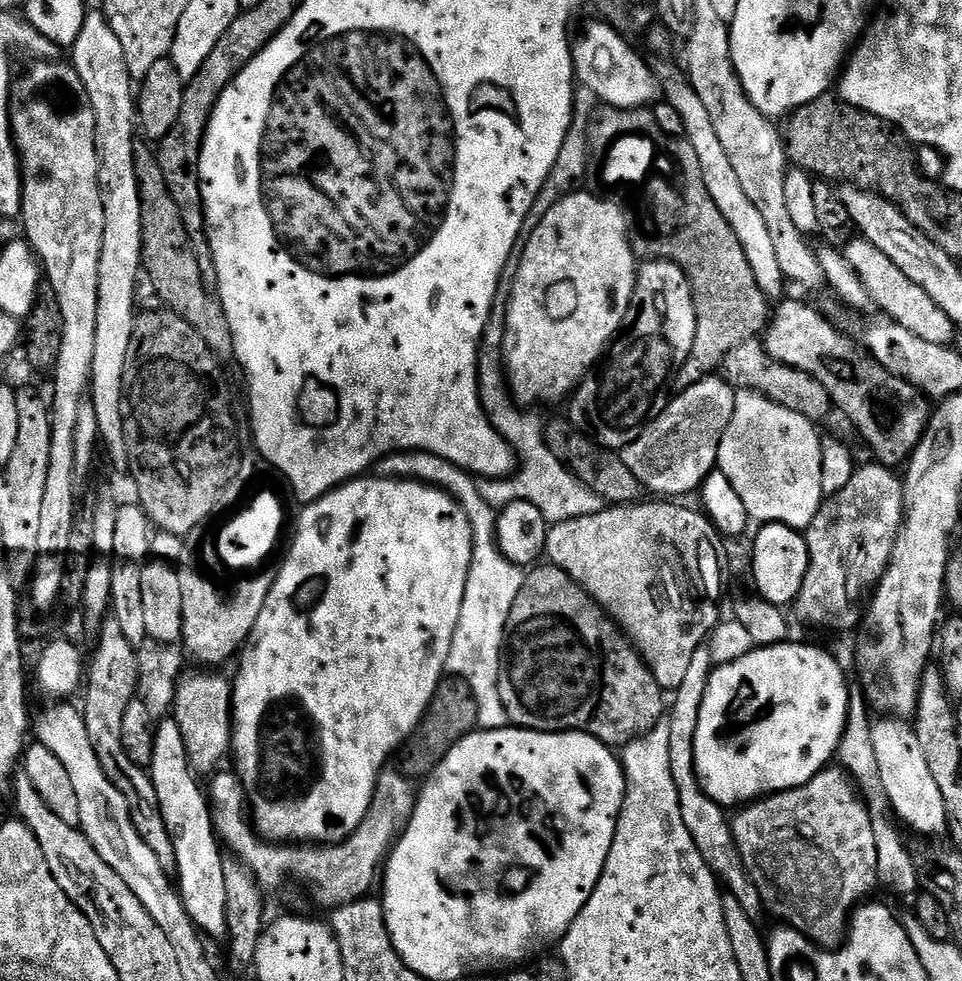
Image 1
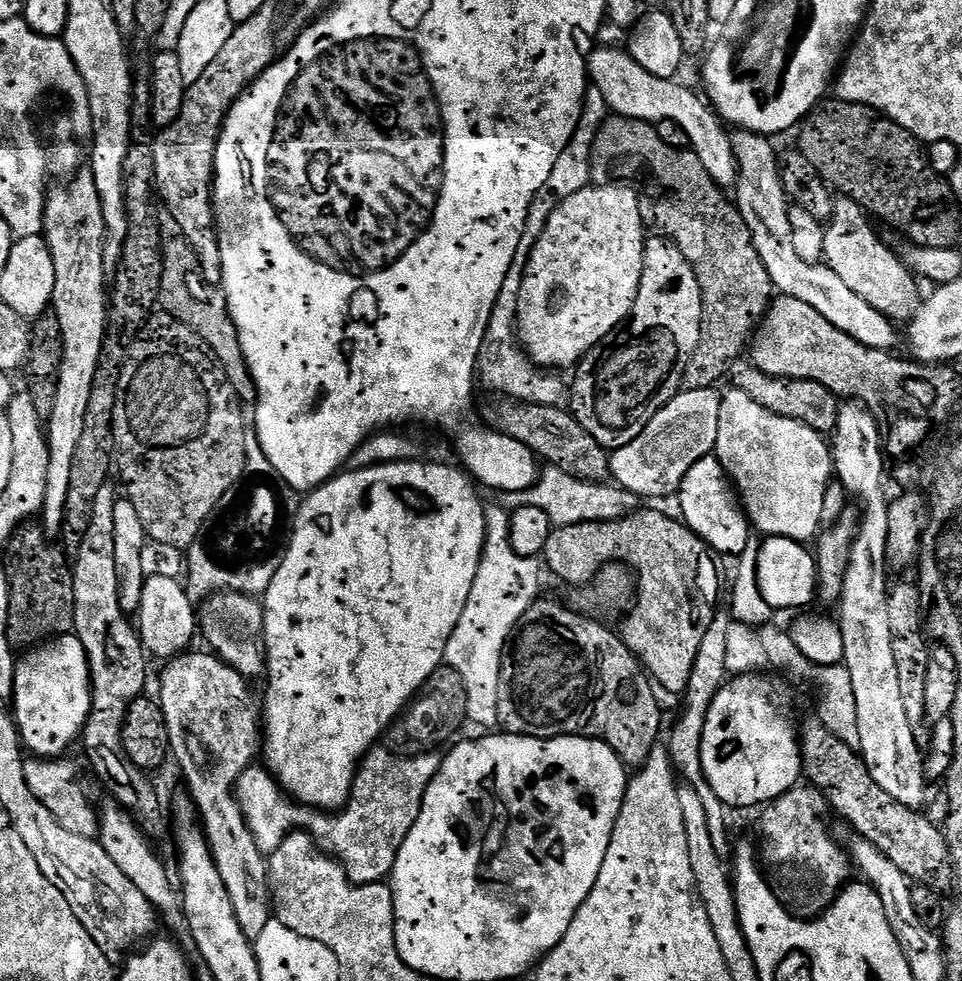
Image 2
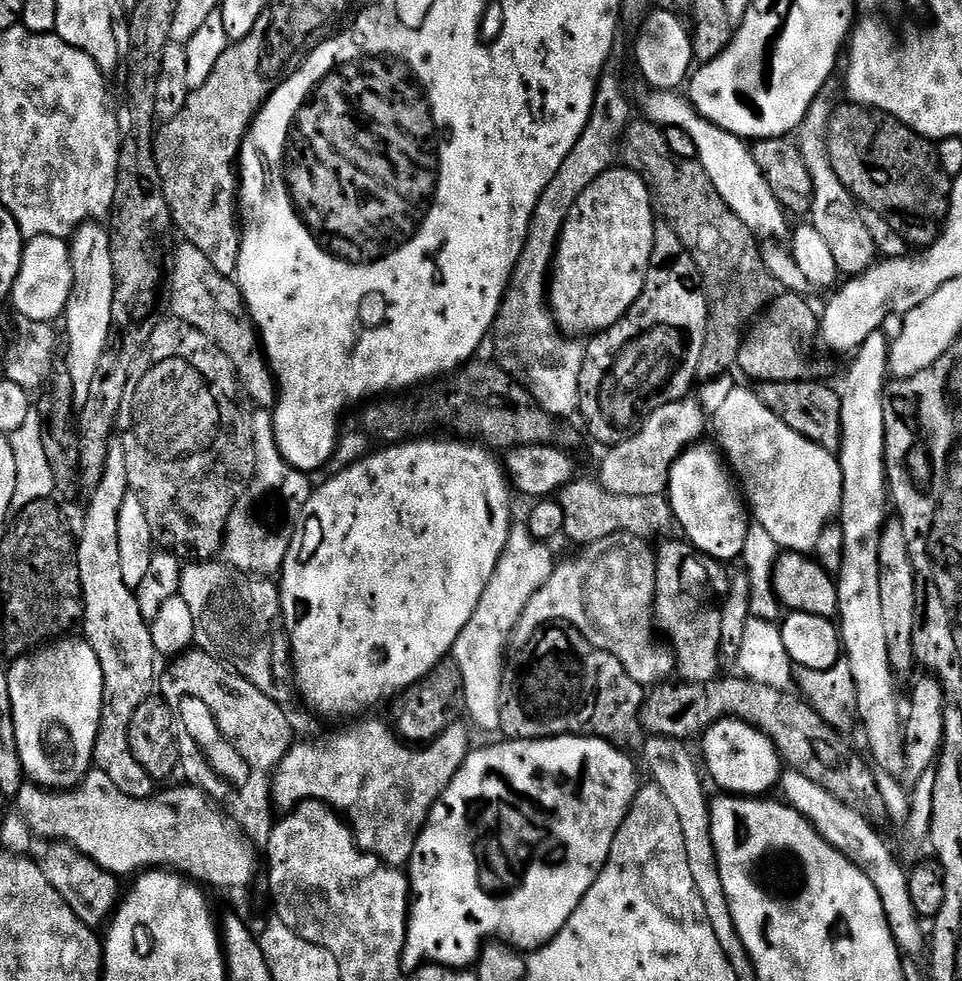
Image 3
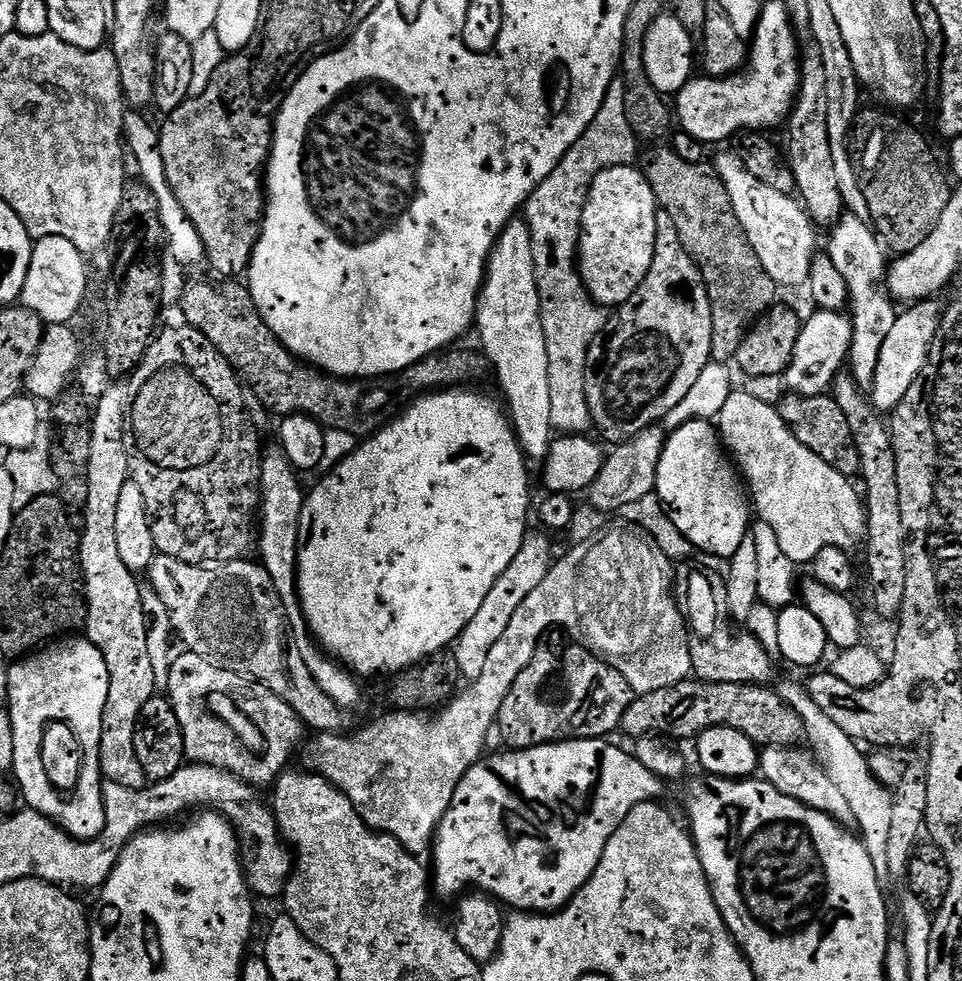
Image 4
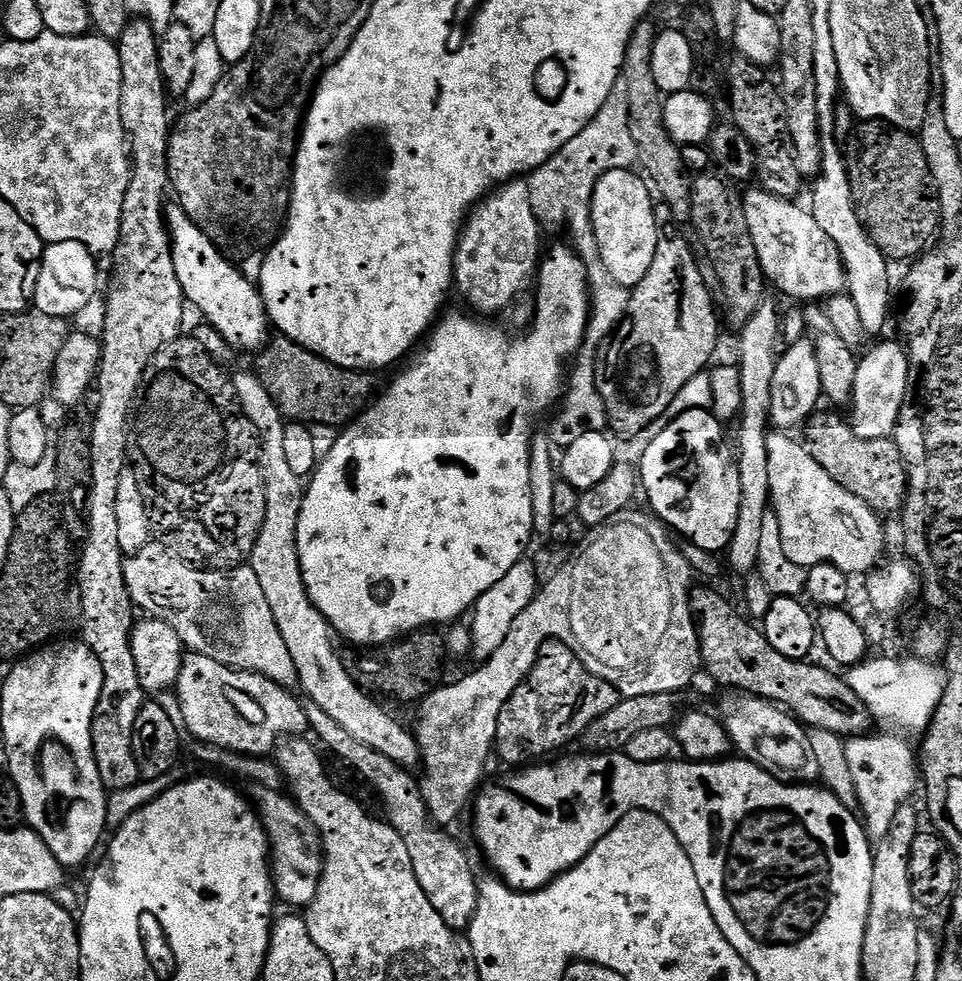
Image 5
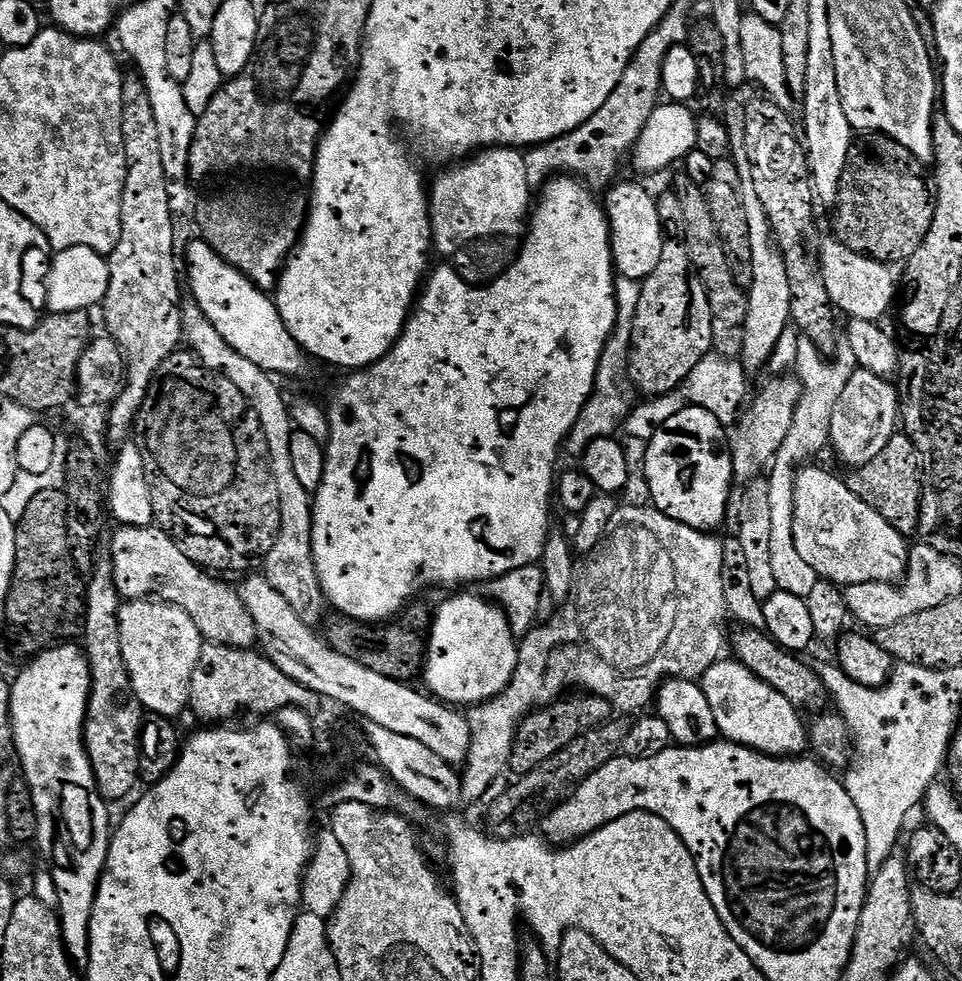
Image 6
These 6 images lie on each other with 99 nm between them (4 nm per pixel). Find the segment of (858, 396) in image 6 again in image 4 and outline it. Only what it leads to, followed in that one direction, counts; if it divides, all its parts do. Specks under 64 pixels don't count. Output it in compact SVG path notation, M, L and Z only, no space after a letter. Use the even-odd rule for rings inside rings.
M916 302L905 307L908 309L897 315L890 335L882 346L882 354L878 354L878 370L874 370L870 403L880 414L891 414L896 409L928 360L934 338L942 328L941 305L932 303L936 302Z

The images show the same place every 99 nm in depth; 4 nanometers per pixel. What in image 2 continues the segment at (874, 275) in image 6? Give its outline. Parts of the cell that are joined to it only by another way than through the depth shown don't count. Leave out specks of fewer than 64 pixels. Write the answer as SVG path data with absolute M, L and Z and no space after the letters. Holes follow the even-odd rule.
M600 48L593 56L587 57L587 62L591 83L602 90L602 98L606 98L609 109L615 115L649 122L669 120L676 123L686 132L691 151L698 154L716 184L728 190L737 183L736 155L729 129L722 123L721 117L707 103L704 105L690 89L683 88L675 79L663 80L648 73L624 50Z

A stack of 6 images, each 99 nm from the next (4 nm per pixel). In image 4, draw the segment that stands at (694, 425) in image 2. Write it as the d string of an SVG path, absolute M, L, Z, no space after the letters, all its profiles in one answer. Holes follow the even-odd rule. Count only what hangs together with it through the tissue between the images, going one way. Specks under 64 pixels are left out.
M653 426L642 430L634 438L617 443L611 453L607 453L598 478L586 489L587 503L597 512L611 514L623 513L639 505L642 498L653 495L656 490L656 471L660 455L664 449L666 432L663 427ZM624 508L624 509L623 509Z

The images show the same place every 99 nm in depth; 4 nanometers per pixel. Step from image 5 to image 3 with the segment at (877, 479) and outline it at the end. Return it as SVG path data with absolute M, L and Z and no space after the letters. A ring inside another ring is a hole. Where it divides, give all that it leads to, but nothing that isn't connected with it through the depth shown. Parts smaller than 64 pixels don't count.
M815 379L795 380L794 382L760 382L755 385L754 391L765 406L790 430L814 441L822 450L836 454L840 450L842 438L842 410L840 409L840 392L837 389L827 388Z

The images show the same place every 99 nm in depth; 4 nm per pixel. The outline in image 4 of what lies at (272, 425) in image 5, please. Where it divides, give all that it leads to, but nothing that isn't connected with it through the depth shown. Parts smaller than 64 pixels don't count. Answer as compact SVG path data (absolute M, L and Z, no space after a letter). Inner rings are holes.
M275 451L269 456L267 453L260 462L262 513L258 518L258 548L260 544L258 560L263 564L266 574L270 574L270 582L274 582L274 590L278 590L288 626L292 629L292 641L298 646L298 654L302 654L302 662L310 666L310 674L314 674L314 682L322 686L324 693L341 710L349 710L348 708L354 707L360 700L360 688L356 685L357 677L335 659L326 658L319 643L309 632L304 611L300 608L300 597L296 591L296 559L300 545L300 519L306 492L305 489L300 489L300 480L296 477L299 476L297 469L288 463L283 451Z

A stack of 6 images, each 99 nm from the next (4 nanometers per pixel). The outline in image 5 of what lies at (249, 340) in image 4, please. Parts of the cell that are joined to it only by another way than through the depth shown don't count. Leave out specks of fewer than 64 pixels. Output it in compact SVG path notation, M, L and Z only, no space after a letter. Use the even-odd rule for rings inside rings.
M283 334L273 335L255 360L255 375L270 390L270 398L274 398L280 415L288 422L305 426L325 424L340 430L351 424L378 392L375 371L339 368Z

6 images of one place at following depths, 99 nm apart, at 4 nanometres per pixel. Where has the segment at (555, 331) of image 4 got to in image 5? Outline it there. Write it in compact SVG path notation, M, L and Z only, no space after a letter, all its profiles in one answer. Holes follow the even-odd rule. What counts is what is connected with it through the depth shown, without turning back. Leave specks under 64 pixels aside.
M618 82L614 90L610 90L610 98L602 102L602 110L594 114L586 130L582 130L578 138L570 138L570 142L566 142L566 146L562 146L558 154L551 156L545 164L538 166L527 177L530 206L534 206L534 218L538 218L541 229L548 233L560 232L565 228L572 235L571 243L582 257L584 267L588 269L588 334L584 338L584 347L574 357L576 369L573 372L571 369L566 380L566 391L554 412L556 417L552 420L550 432L556 438L568 435L571 437L581 432L602 432L608 428L606 406L602 402L602 394L598 394L596 385L596 361L598 349L615 333L628 313L630 292L618 282L614 282L614 278L602 262L598 238L592 229L592 199L602 174L610 170L631 169L637 161L638 150L634 146L634 138L630 135L630 102L626 98L626 86Z

